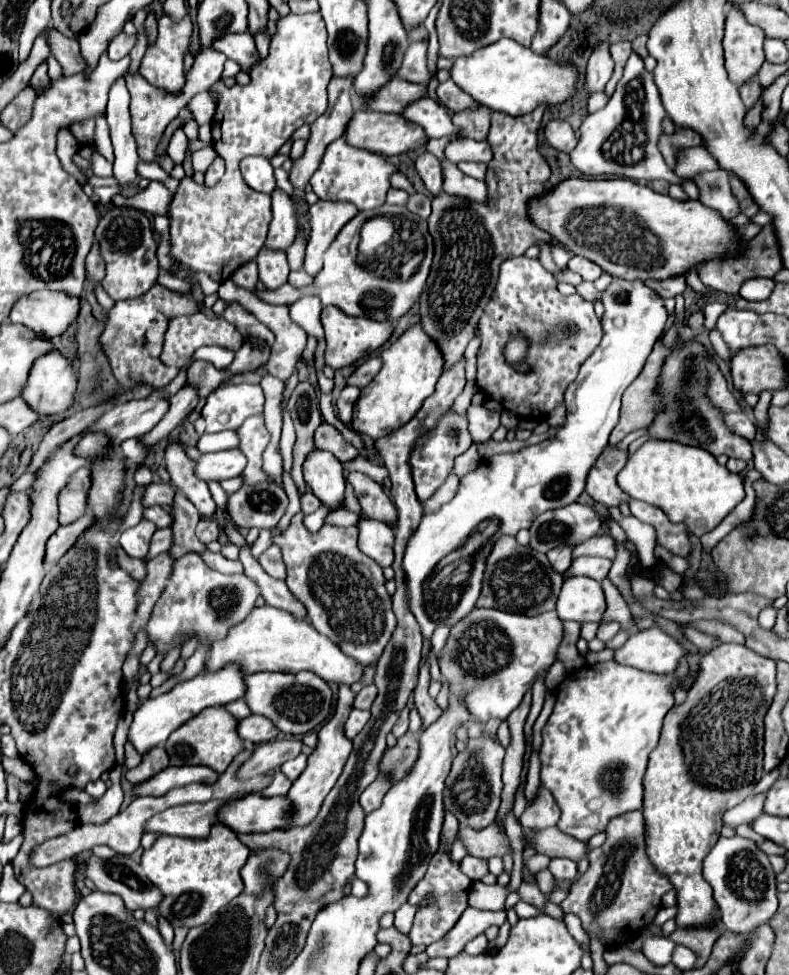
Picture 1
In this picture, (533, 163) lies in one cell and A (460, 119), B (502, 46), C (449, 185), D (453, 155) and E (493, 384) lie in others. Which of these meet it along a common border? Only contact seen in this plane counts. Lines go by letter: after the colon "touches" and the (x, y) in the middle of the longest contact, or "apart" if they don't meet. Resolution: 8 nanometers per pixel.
A: touches (490, 124)
B: touches (520, 114)
C: touches (470, 199)
D: touches (490, 149)
E: touches (493, 289)

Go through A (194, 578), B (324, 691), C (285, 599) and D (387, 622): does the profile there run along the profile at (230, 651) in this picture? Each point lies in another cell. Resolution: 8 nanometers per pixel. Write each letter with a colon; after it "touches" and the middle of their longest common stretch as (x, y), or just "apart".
A: touches (232, 627)
B: touches (291, 673)
C: touches (286, 611)
D: touches (334, 642)

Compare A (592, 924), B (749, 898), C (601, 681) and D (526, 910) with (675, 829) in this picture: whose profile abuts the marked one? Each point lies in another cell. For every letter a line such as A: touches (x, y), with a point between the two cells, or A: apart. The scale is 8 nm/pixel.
A: touches (647, 853)
B: touches (707, 879)
C: touches (650, 754)
D: apart

